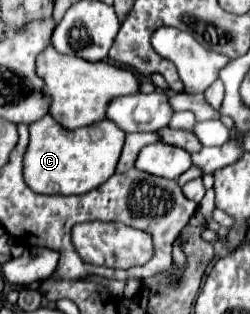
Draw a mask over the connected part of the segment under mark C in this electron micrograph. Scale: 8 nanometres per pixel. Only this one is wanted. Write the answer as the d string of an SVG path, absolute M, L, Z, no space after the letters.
M51 114L29 126L29 146L23 160L23 176L39 194L87 194L115 174L125 132L113 120L95 122L85 128L67 130Z

